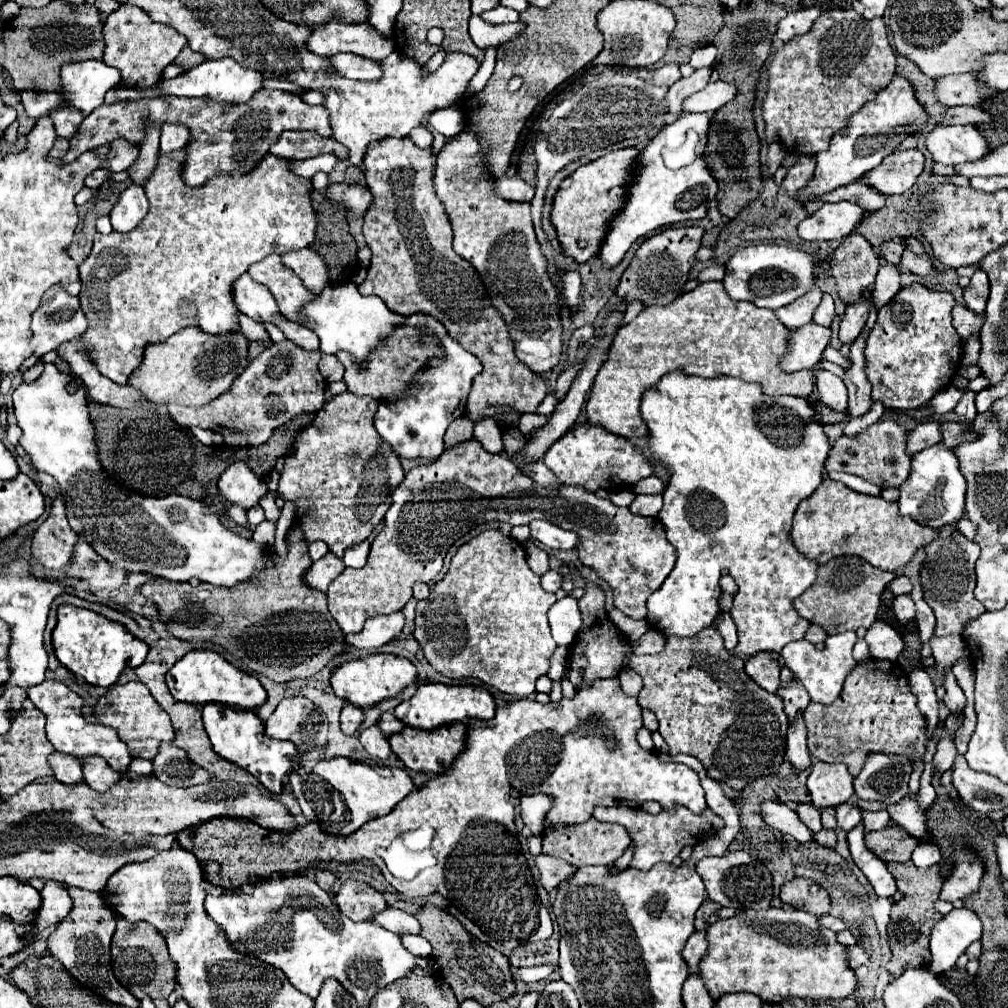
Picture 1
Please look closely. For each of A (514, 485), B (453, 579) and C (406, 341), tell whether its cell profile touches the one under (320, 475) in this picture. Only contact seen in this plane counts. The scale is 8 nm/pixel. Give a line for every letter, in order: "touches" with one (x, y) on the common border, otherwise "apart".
A: touches (391, 495)
B: apart
C: touches (362, 395)

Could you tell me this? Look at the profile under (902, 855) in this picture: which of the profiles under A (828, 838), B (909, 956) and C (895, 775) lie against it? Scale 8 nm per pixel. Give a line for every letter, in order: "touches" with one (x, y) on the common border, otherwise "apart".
A: apart
B: touches (899, 861)
C: apart

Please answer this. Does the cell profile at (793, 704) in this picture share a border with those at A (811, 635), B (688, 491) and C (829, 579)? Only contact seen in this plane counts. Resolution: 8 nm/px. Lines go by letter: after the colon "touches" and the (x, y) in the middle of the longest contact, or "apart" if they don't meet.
A: apart
B: touches (804, 687)
C: apart

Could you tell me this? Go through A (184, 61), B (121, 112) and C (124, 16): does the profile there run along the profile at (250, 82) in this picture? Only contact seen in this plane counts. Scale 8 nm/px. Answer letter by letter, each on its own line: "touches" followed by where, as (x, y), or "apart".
A: touches (195, 66)
B: touches (212, 98)
C: touches (151, 84)

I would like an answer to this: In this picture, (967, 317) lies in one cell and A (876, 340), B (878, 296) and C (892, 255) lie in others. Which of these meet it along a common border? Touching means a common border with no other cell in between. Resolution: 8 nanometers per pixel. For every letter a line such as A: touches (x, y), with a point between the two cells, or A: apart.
A: touches (953, 325)
B: apart
C: apart

